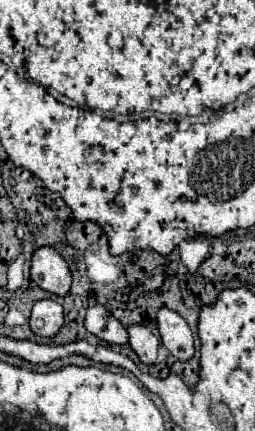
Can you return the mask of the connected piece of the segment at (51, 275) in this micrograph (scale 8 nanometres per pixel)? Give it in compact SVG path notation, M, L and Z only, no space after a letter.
M39 247L31 261L31 279L49 293L67 295L71 287L71 271L53 247Z

